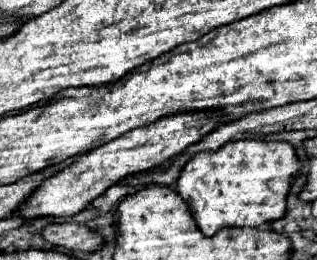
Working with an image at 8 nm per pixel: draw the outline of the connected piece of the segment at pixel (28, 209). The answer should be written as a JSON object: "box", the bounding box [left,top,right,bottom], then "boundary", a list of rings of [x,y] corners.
{"box":[18,112,222,220],"boundary":[[[194,112],[194,114],[174,114],[172,118],[160,118],[160,122],[152,122],[152,126],[136,128],[120,138],[82,154],[68,162],[62,172],[48,176],[36,190],[30,194],[18,208],[18,214],[24,220],[46,218],[46,216],[74,216],[82,212],[94,198],[102,196],[110,186],[120,182],[122,178],[146,170],[154,170],[176,154],[184,152],[190,144],[198,142],[202,136],[212,132],[218,124],[222,124],[214,112]]]}

